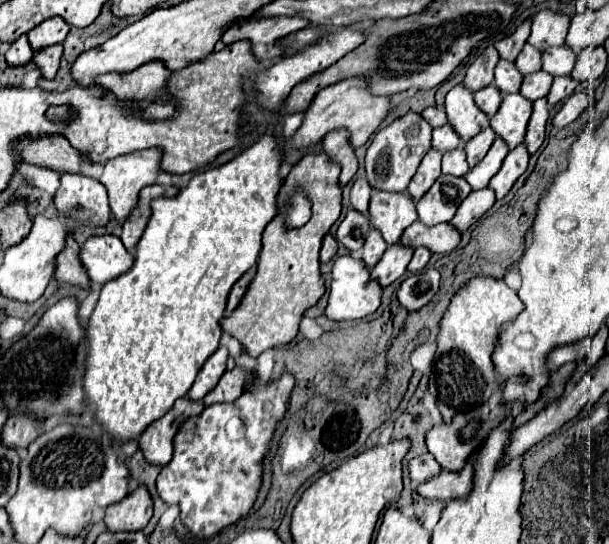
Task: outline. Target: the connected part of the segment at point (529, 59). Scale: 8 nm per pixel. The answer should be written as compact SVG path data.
M527 43L523 47L523 51L519 53L519 57L515 59L515 65L523 75L529 75L529 73L541 69L541 53L537 53L537 49L533 49L533 45Z

